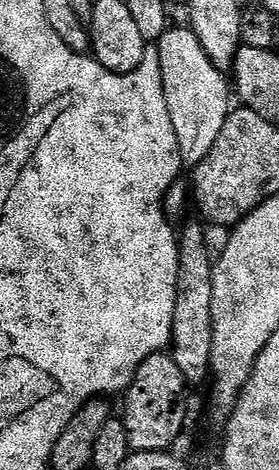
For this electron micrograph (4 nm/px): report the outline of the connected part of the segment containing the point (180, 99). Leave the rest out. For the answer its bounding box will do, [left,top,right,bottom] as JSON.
[156,27,232,168]

